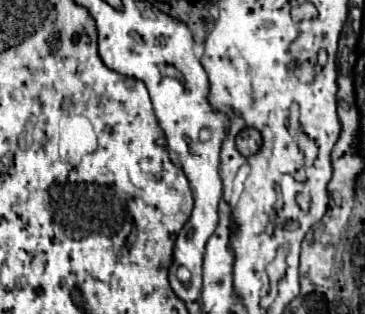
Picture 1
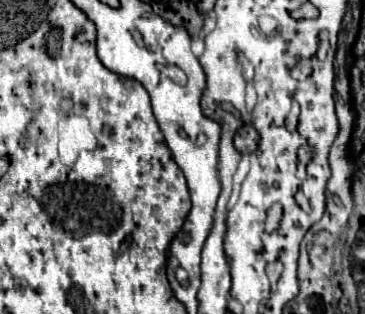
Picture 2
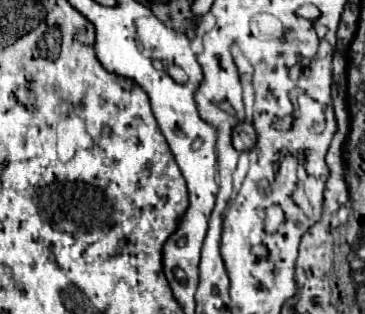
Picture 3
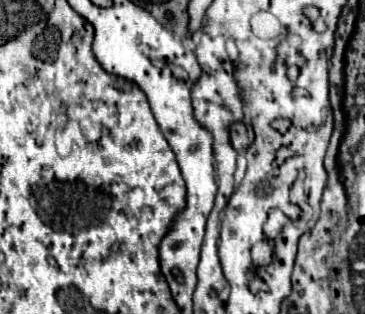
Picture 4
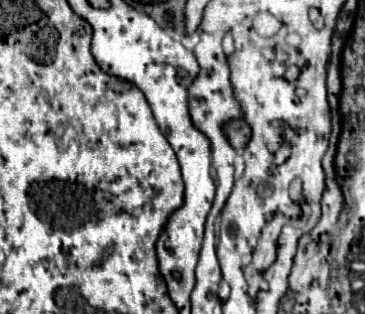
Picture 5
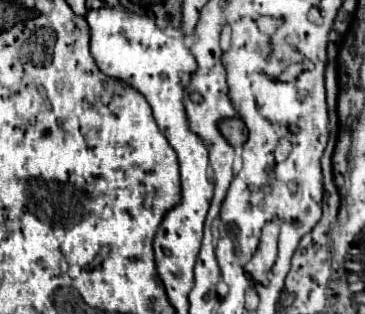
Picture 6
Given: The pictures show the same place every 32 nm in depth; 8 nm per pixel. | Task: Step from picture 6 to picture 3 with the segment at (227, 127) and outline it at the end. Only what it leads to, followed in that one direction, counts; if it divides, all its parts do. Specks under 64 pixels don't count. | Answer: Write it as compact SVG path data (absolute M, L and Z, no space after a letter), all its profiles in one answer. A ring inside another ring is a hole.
M242 122L232 132L232 142L238 152L250 152L256 146L256 130L252 122Z

